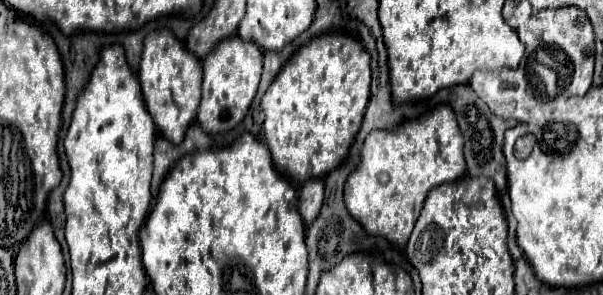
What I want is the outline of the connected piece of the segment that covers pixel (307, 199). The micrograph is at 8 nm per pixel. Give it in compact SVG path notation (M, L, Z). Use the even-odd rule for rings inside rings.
M322 179L306 181L300 189L300 215L306 225L312 223L320 213L322 201L324 201L324 181Z

